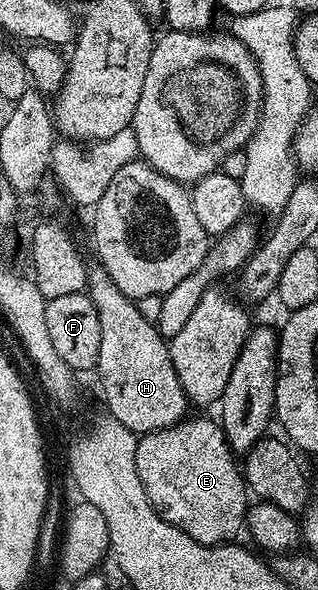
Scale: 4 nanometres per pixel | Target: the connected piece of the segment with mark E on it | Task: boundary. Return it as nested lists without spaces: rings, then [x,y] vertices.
[[[188,416],[183,421],[173,424],[164,430],[155,430],[152,434],[144,434],[137,441],[135,463],[137,476],[145,488],[145,496],[153,504],[153,508],[169,524],[181,528],[185,536],[197,540],[206,546],[222,546],[230,543],[245,526],[249,509],[249,491],[243,480],[243,471],[231,445],[227,443],[227,434],[222,425],[214,417],[194,418]]]

